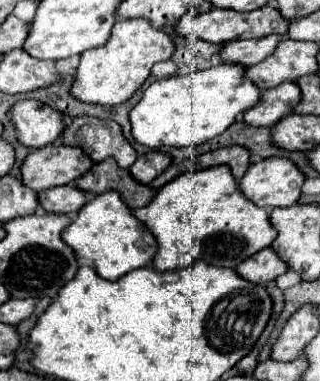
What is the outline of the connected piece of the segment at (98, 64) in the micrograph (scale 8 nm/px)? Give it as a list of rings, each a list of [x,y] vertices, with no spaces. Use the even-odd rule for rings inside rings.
[[[121,19],[113,25],[109,43],[89,49],[81,55],[79,67],[73,79],[69,93],[81,103],[99,103],[99,105],[119,105],[125,103],[147,79],[151,67],[157,61],[171,59],[175,45],[167,33],[153,29],[145,19]]]

